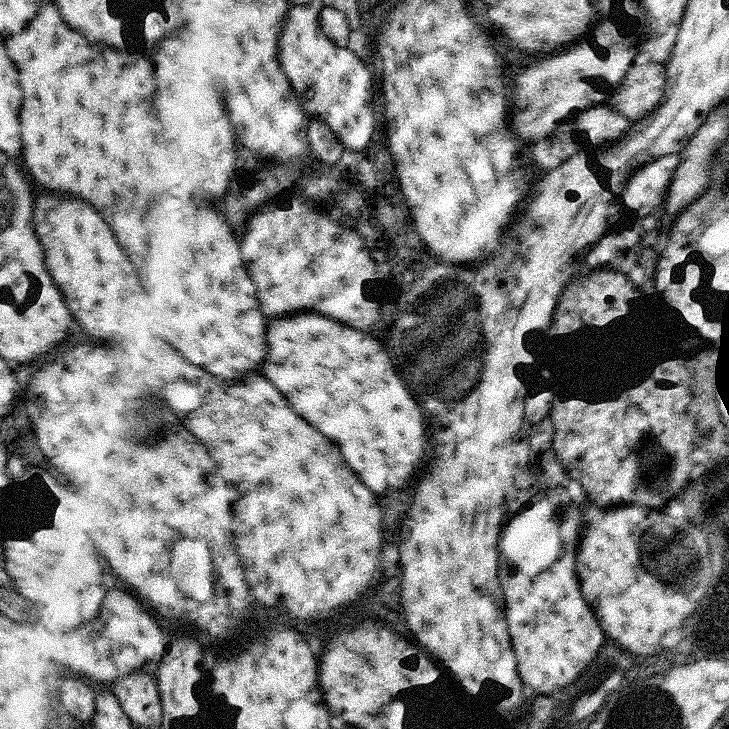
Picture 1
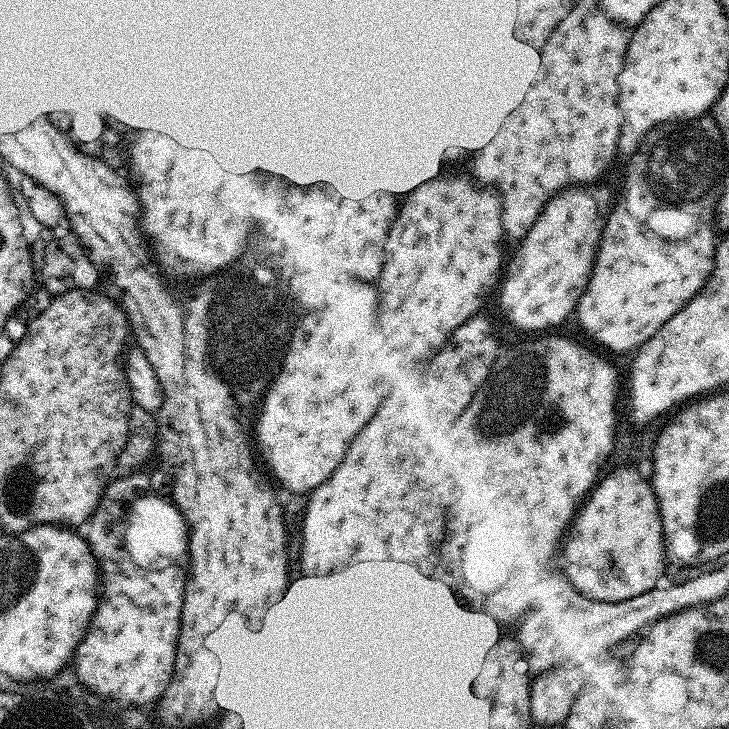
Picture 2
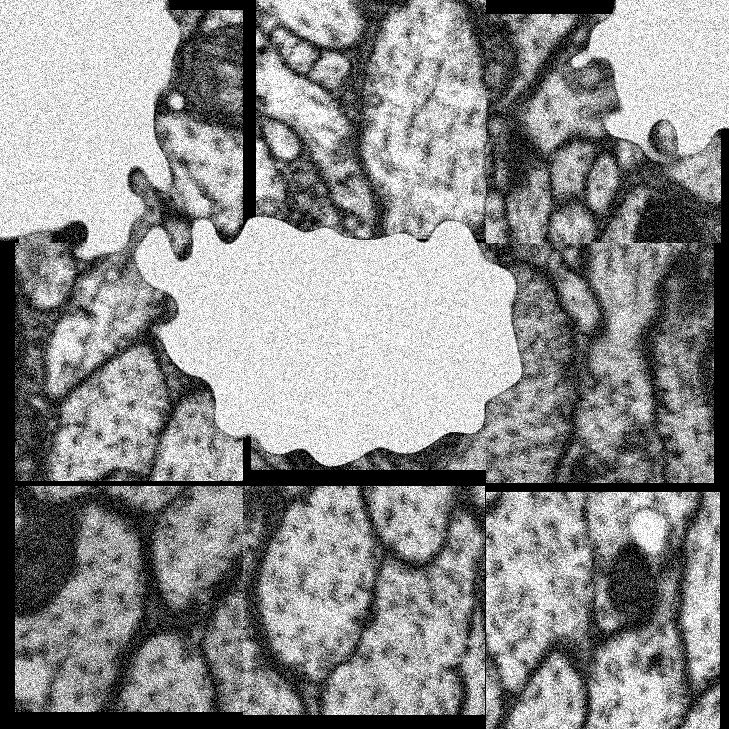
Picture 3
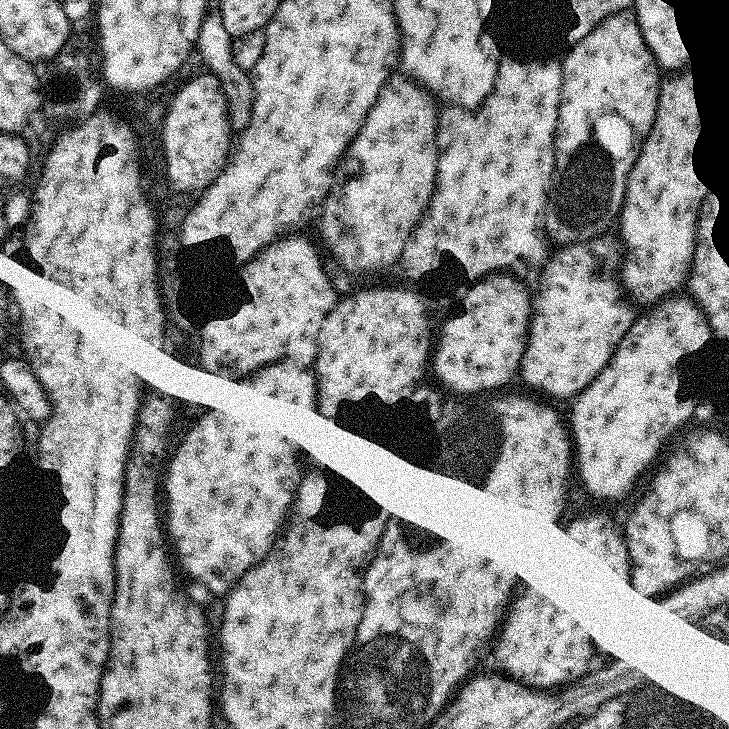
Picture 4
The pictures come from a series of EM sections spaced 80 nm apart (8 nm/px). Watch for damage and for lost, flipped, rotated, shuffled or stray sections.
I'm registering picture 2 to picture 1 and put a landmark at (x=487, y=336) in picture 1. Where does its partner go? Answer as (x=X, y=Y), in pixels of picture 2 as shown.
(x=203, y=325)

